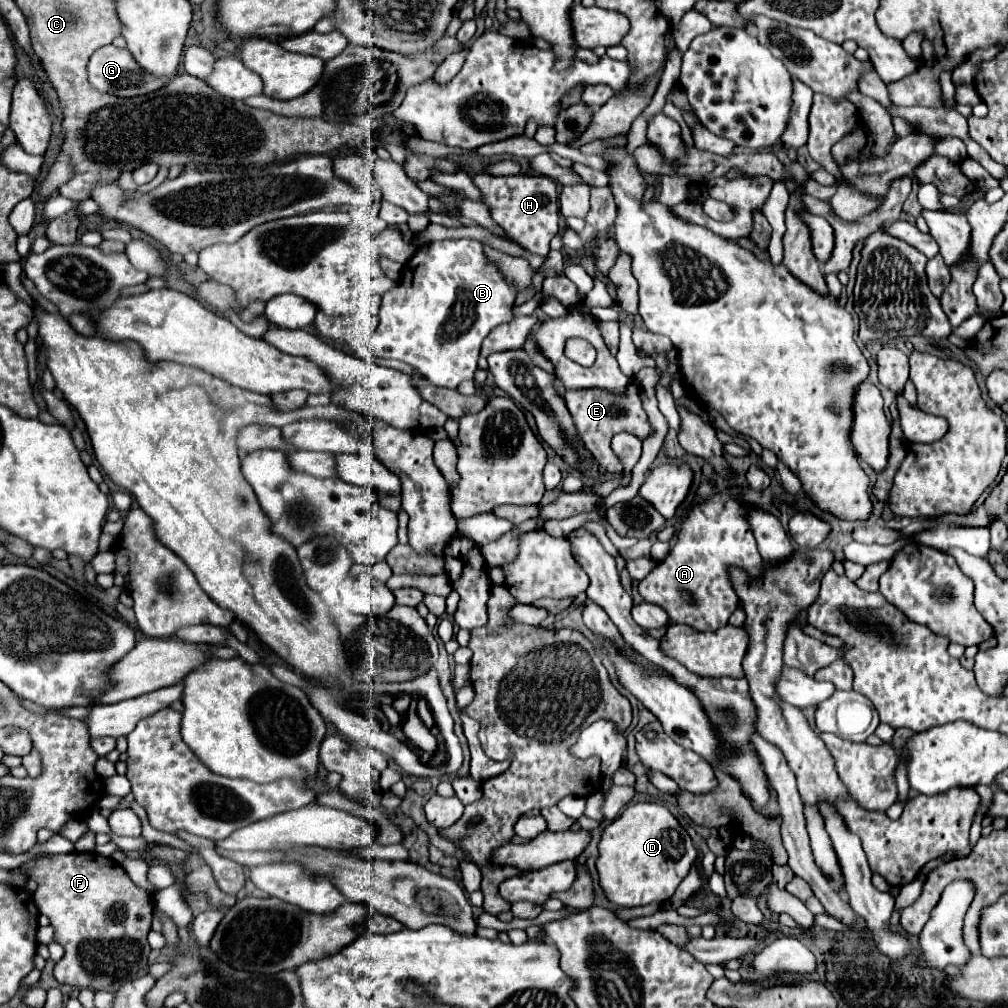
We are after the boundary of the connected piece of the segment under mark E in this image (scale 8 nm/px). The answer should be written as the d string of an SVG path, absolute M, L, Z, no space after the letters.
M630 379L626 391L628 393L624 393L620 397L608 389L572 389L572 391L564 393L566 405L572 413L572 419L576 421L576 427L580 429L580 435L584 437L584 441L588 441L588 449L592 449L592 455L596 457L598 465L604 467L608 473L620 473L624 469L620 459L616 457L616 453L610 447L610 441L616 433L626 431L626 433L636 435L642 441L654 433L654 429L648 423L648 415L642 407L640 395L630 393L630 391L640 391L638 383L634 379Z

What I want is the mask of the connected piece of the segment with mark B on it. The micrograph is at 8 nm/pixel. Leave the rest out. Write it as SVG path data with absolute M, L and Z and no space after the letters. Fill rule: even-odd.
M444 239L428 243L420 247L418 253L410 259L398 285L384 293L380 307L380 325L372 335L368 349L376 357L398 359L414 365L434 385L456 389L462 381L474 379L480 345L486 335L494 327L512 321L514 299L514 285L506 281L504 273L492 261L488 261L482 243L474 239Z

